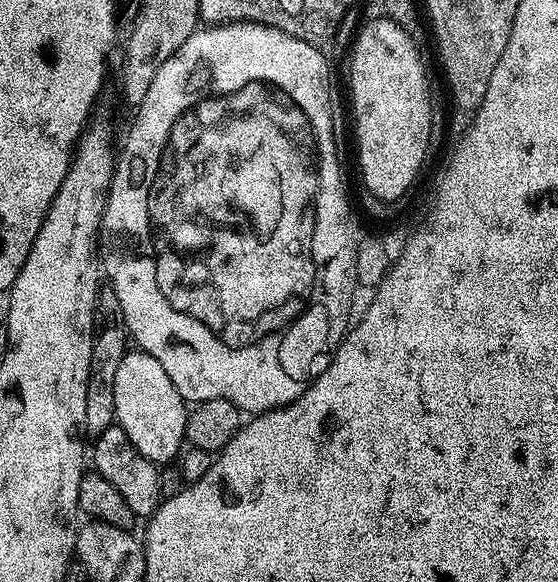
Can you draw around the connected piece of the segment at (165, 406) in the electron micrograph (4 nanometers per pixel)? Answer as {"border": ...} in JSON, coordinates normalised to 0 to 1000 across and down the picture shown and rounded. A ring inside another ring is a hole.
{"border":[[[231,601],[210,629],[210,651],[203,656],[206,729],[231,746],[231,759],[280,801],[294,801],[326,778],[335,753],[337,689],[310,663],[289,622],[254,601]]]}

